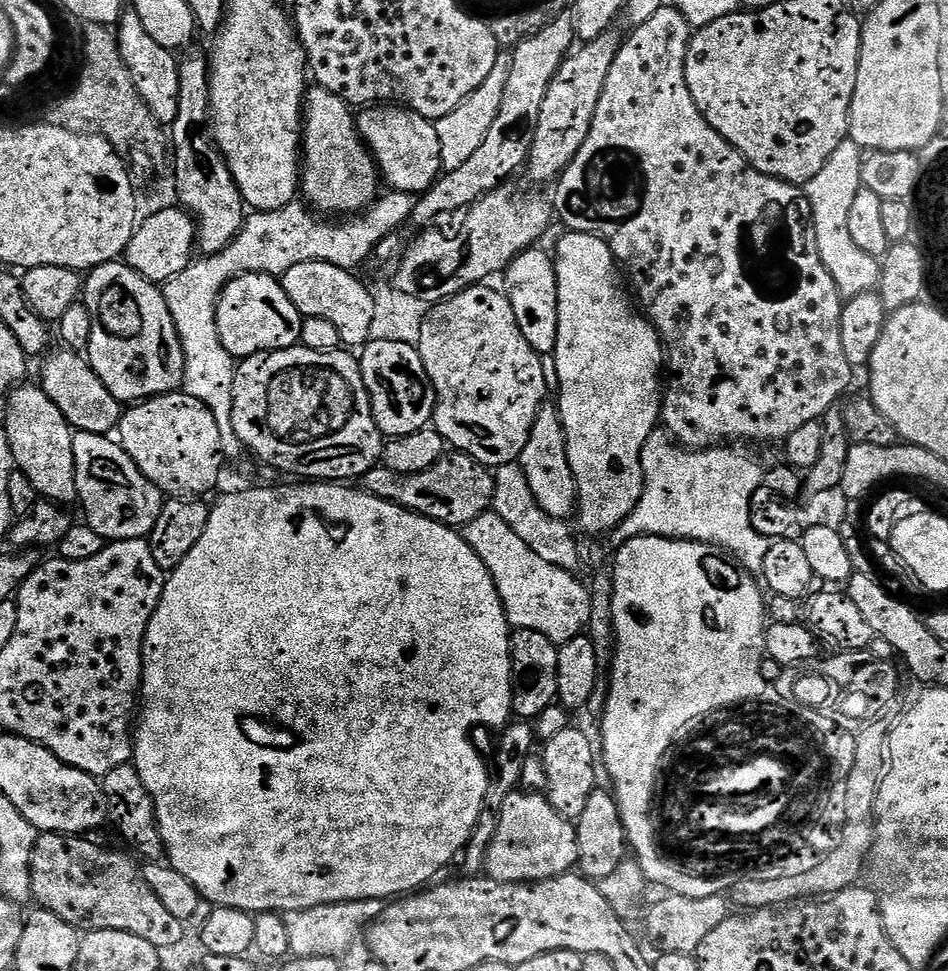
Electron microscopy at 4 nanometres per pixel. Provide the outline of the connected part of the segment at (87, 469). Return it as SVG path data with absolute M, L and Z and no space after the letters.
M77 431L72 441L76 494L78 504L84 507L83 519L91 528L98 530L106 542L151 537L162 507L160 489L144 477L130 454L126 454L124 447L111 435Z

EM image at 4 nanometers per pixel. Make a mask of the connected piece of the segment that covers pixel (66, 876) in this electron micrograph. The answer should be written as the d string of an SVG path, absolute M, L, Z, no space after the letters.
M39 833L34 842L34 854L30 854L32 900L40 903L37 905L43 911L58 914L62 922L84 934L122 930L126 934L138 934L138 938L161 950L178 947L186 933L185 921L174 918L166 910L165 903L146 882L141 865L136 865L137 861L124 852L103 848L83 835Z

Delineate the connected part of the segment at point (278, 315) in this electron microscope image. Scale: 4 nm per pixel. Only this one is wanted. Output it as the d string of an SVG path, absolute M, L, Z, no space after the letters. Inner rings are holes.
M251 272L231 280L222 290L220 301L216 307L218 338L222 338L222 346L226 346L229 354L237 358L257 356L260 352L277 352L283 348L297 347L300 344L304 322L305 317L300 315L294 302L290 302L290 298L286 298L283 283L275 276L267 276L265 272Z

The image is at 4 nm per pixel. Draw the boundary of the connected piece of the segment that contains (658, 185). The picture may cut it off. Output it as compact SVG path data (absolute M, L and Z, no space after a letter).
M675 6L658 10L658 14L635 25L631 31L620 45L614 66L610 66L602 98L598 98L598 110L594 110L590 134L586 142L582 142L582 150L578 150L555 185L555 215L568 230L602 237L617 261L622 262L626 276L628 271L643 315L652 321L653 328L660 333L667 371L672 371L662 396L662 424L677 444L687 449L705 449L713 447L714 442L732 442L728 440L787 441L794 430L806 426L806 422L820 420L828 415L830 409L837 407L836 399L847 390L854 375L853 366L846 362L846 353L842 350L842 297L834 278L830 278L826 266L822 266L822 258L818 258L811 230L812 207L803 187L787 184L785 180L767 176L751 167L741 152L730 146L726 138L722 138L710 122L706 122L686 86L684 63L694 30Z

